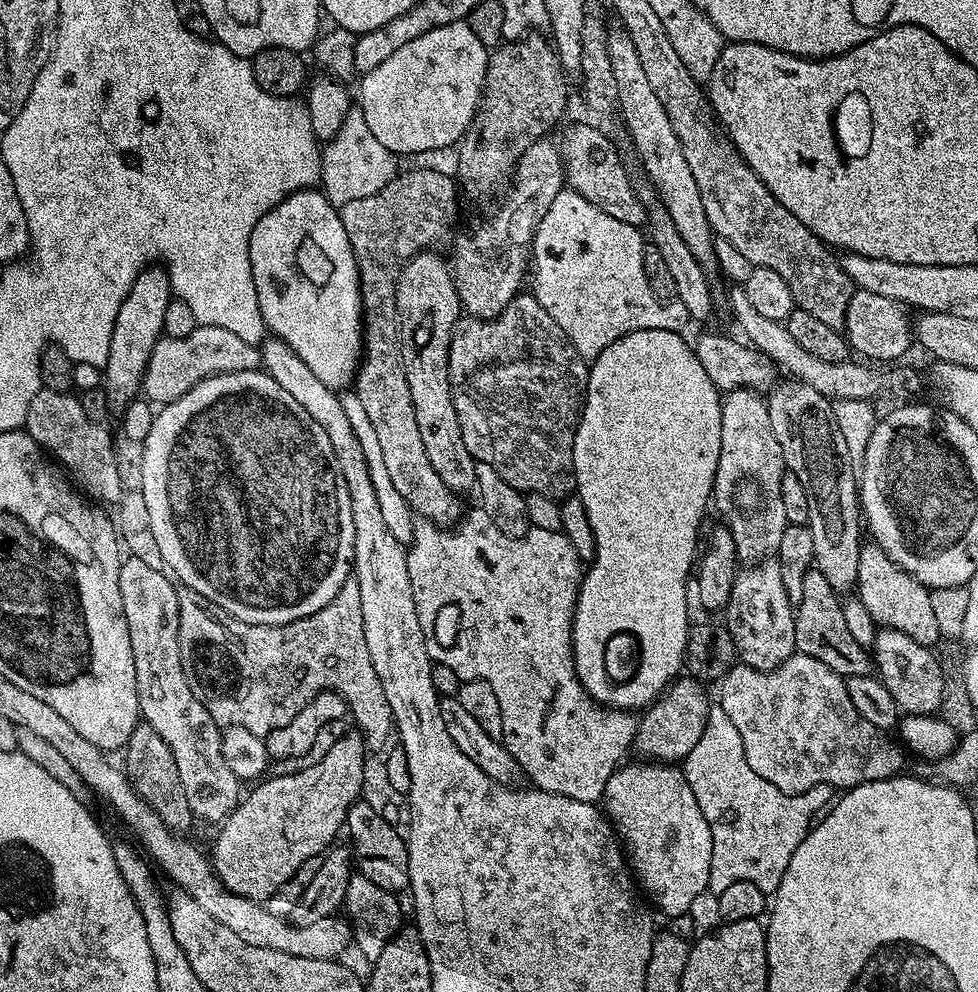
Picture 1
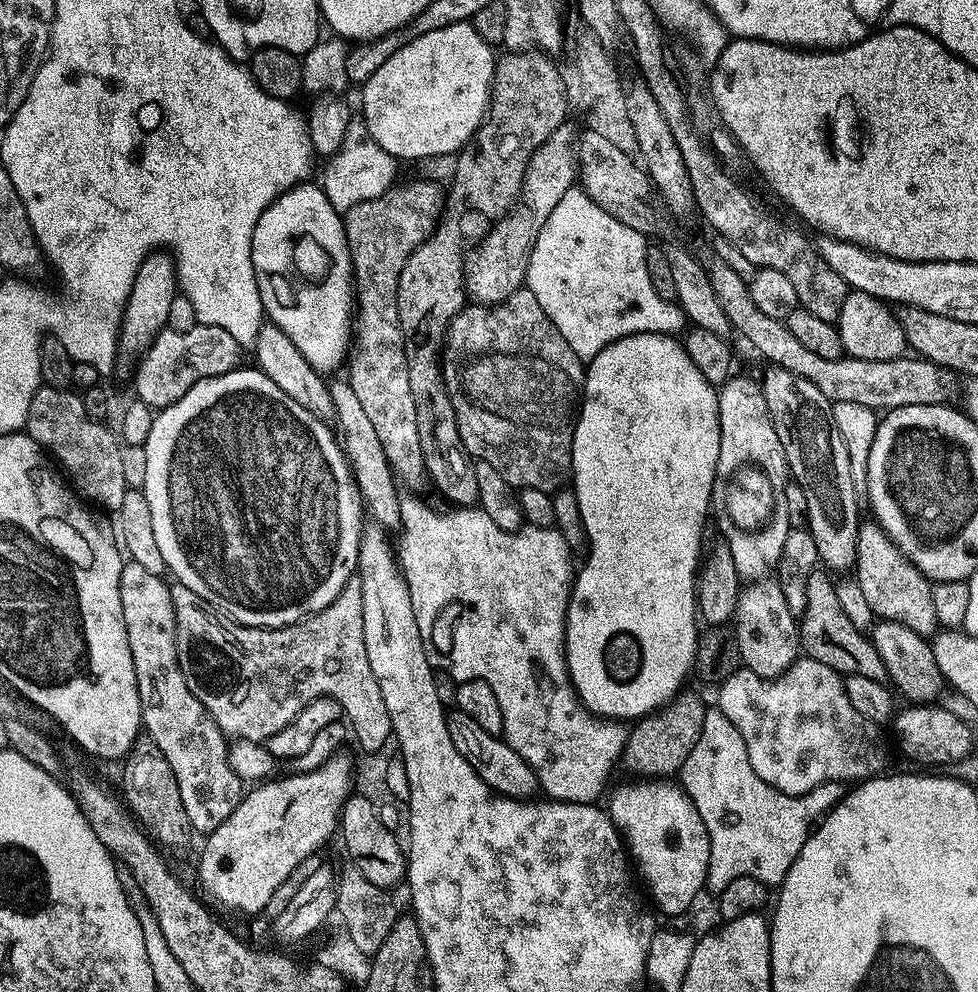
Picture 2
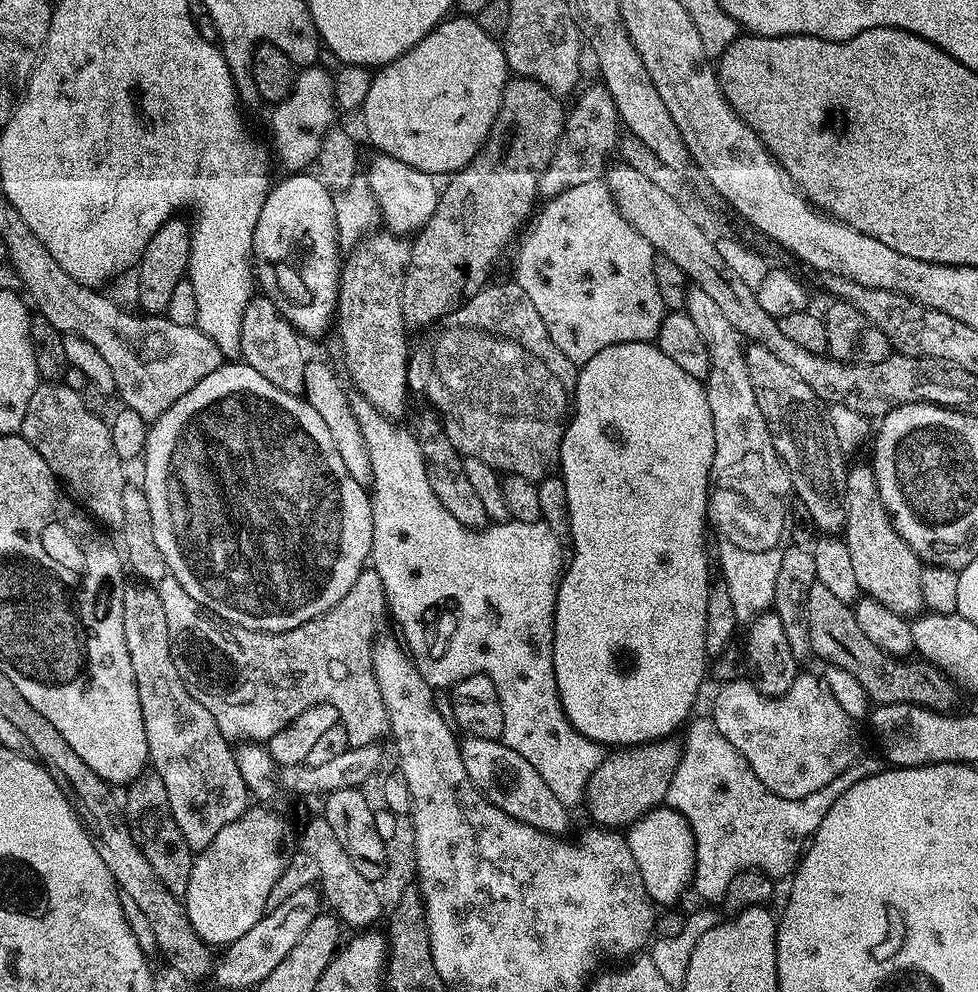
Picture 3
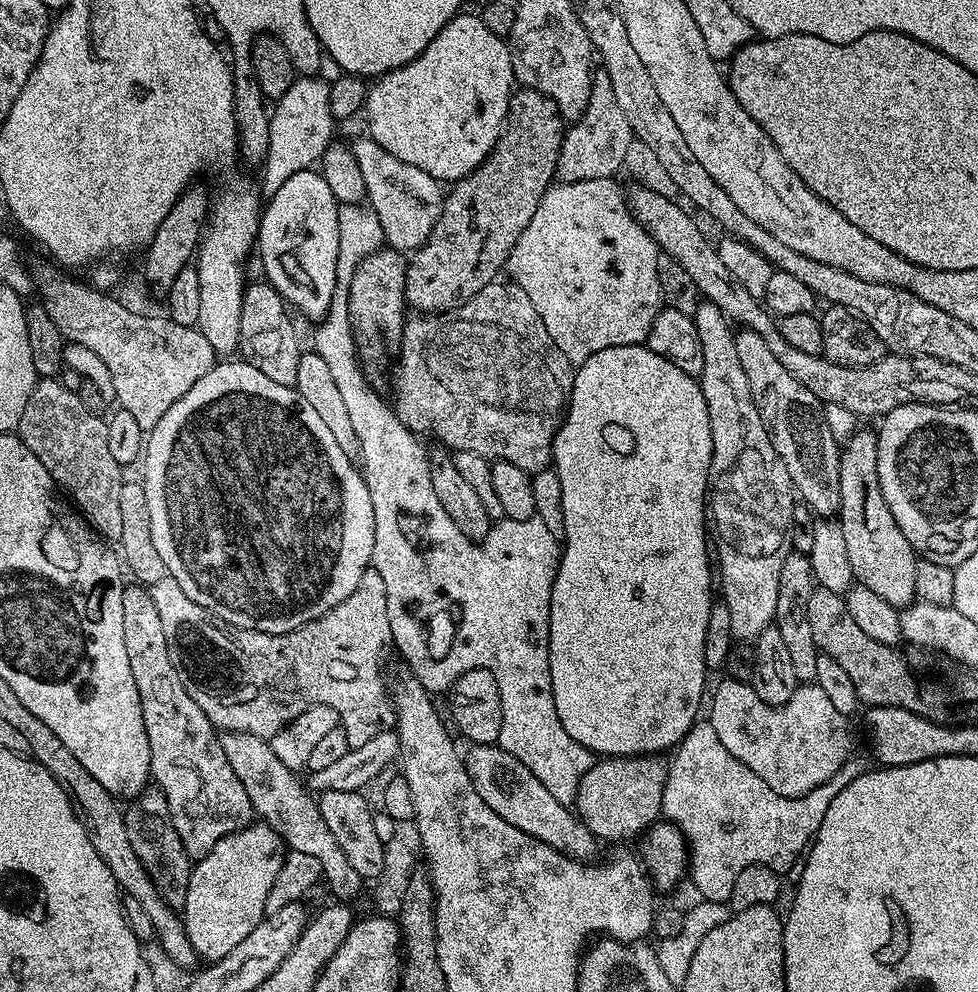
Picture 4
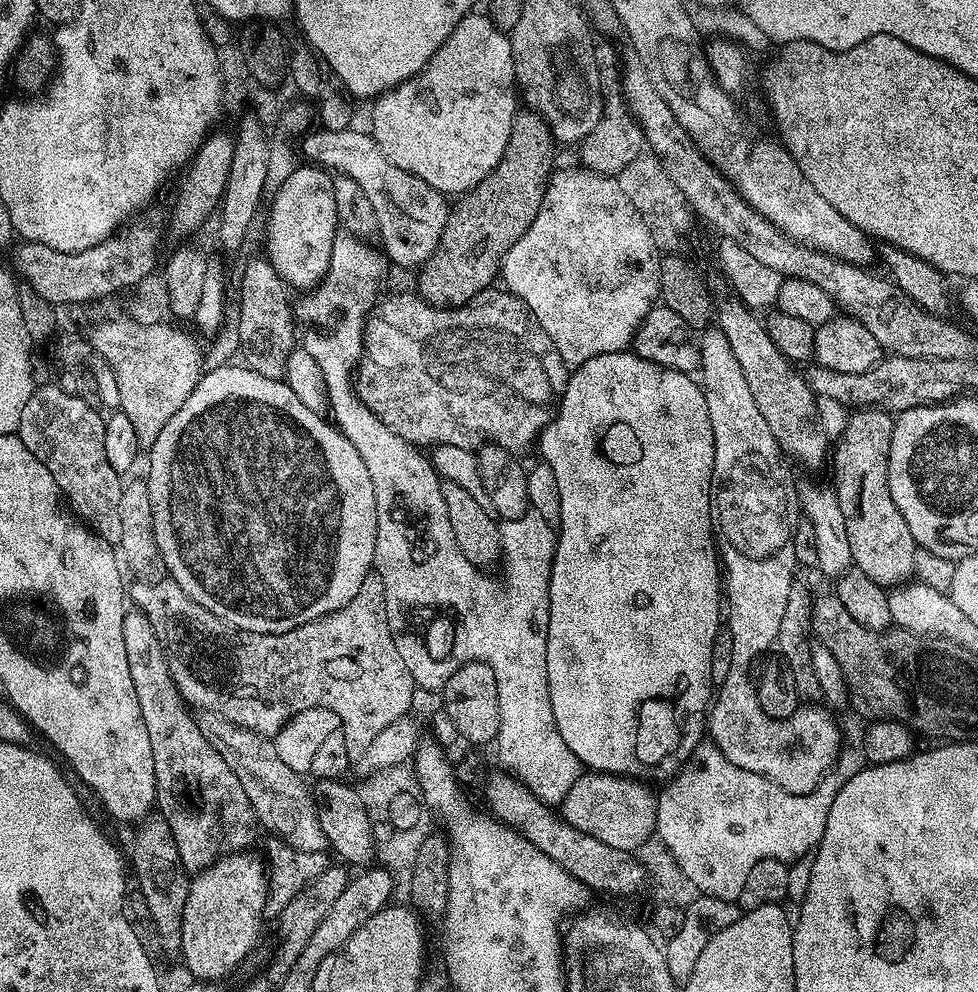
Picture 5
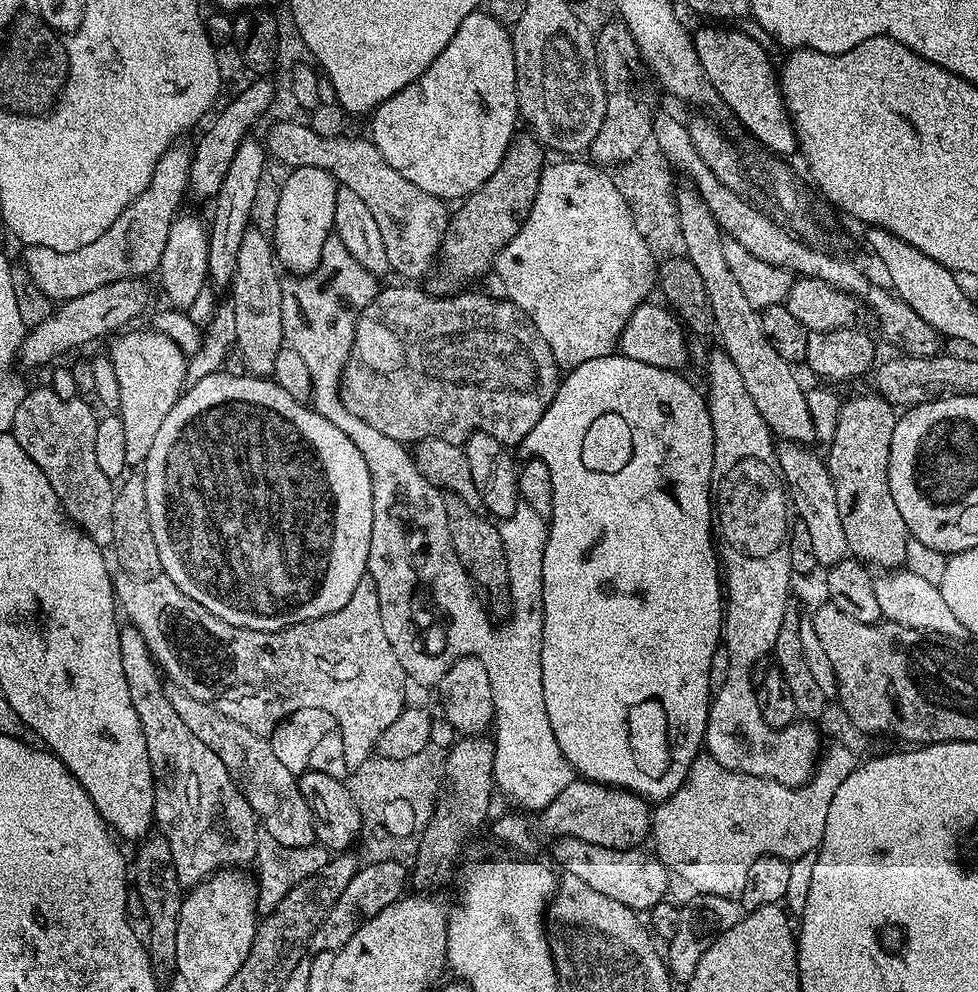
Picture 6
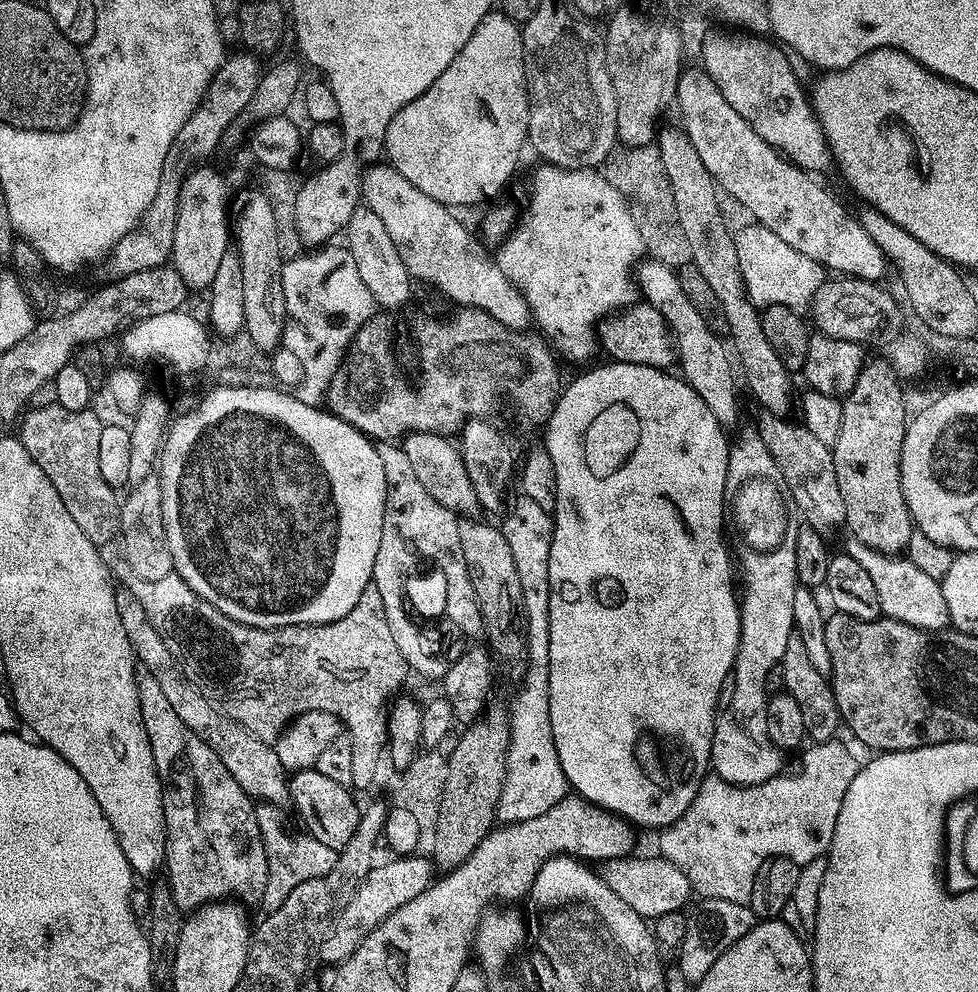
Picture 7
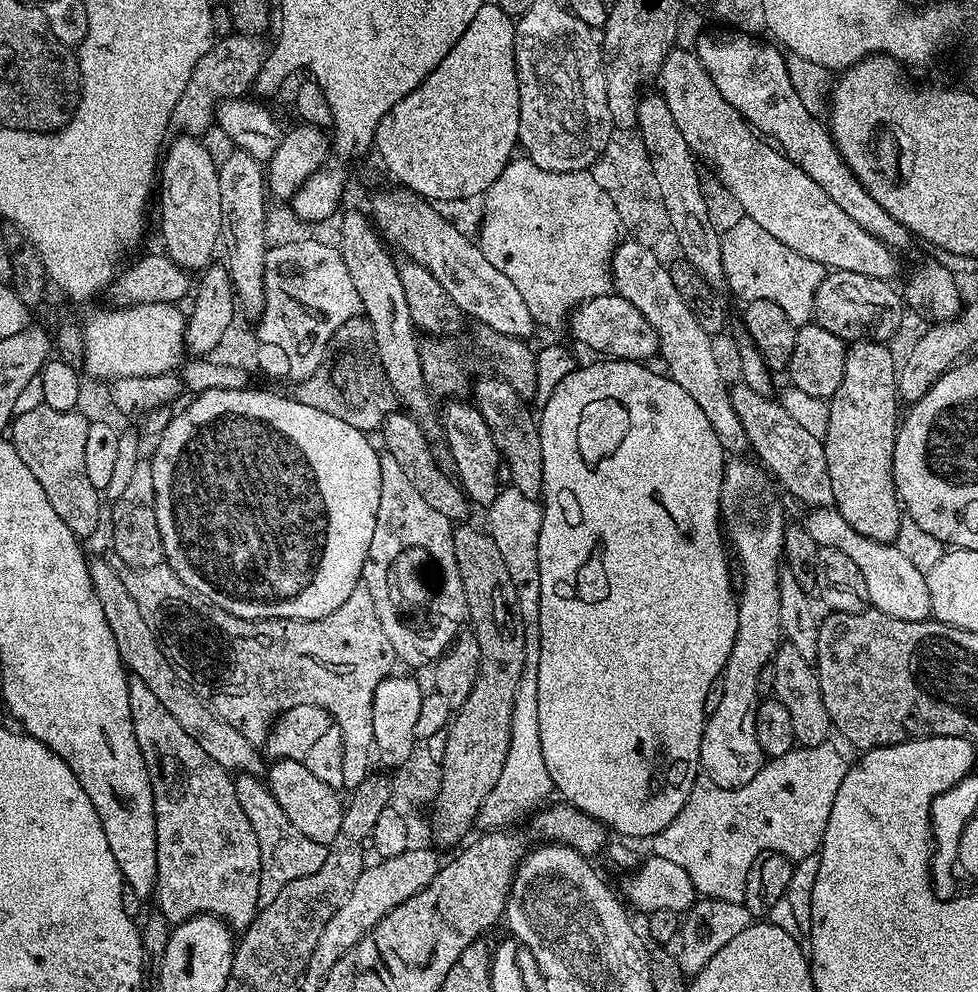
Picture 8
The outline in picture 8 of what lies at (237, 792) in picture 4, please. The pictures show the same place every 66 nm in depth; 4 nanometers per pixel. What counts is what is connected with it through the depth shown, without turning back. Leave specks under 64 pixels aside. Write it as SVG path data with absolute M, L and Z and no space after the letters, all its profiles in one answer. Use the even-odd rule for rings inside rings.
M145 691L145 696L133 699L132 702L132 718L136 725L136 734L141 741L149 749L150 747L156 751L156 764L160 767L160 776L158 772L159 787L155 789L156 793L156 833L158 834L158 884L161 889L168 891L168 897L161 902L160 908L165 917L172 922L183 922L192 916L218 916L221 920L227 920L233 929L243 930L249 928L258 915L260 904L260 880L262 884L262 869L260 867L260 843L252 829L250 818L246 814L246 810L242 808L242 802L238 800L236 793L235 779L230 775L229 769L223 768L218 762L214 762L214 758L210 758L210 754L204 749L203 744L194 742L194 738L190 738L190 734L186 734L186 730L182 730L182 726L178 726L178 718L174 718L174 714L170 714L170 710L166 710L166 706L162 706L162 702L158 700L152 691Z

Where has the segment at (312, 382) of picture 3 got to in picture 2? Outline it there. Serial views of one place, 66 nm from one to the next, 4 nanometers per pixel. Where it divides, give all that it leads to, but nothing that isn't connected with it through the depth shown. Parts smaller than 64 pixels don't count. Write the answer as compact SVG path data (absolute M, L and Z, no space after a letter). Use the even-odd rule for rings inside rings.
M347 379L331 381L332 411L335 427L338 429L338 443L343 451L348 467L352 469L352 479L356 482L356 489L360 492L363 507L372 511L372 516L377 525L390 528L400 521L400 499L396 486L392 482L393 467L389 464L384 454L384 447L378 438L378 430L370 423L366 410L362 410L362 402L354 395L354 390L349 386Z

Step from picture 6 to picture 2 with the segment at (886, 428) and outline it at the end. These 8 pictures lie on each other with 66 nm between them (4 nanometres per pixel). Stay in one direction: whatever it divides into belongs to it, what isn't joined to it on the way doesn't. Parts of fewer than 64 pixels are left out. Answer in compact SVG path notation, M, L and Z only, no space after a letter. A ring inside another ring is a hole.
M875 522L861 523L856 534L854 578L858 586L862 586L862 594L866 594L866 602L870 602L873 617L902 622L902 626L910 626L910 630L925 638L937 631L932 587L928 577L922 575L900 553L900 547Z

